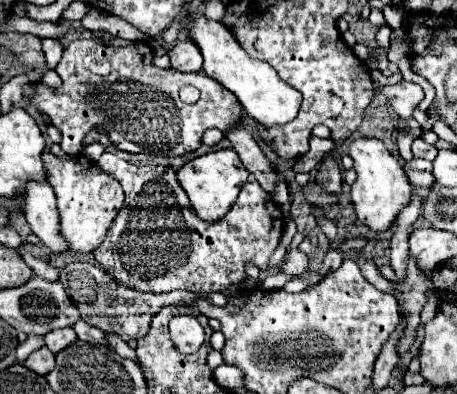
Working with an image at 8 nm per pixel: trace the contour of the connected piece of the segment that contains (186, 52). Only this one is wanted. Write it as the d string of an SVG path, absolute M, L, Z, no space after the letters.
M184 39L178 41L170 51L164 51L162 47L156 47L156 55L168 53L172 67L176 71L184 71L184 73L198 73L202 69L202 53L198 51L196 43L192 39Z

